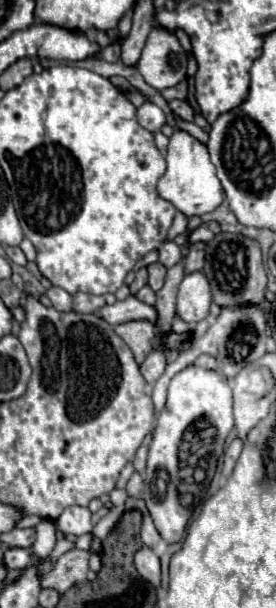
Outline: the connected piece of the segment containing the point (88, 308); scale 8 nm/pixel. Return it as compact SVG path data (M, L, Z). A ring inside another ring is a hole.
M78 292L74 296L74 310L78 314L94 314L98 312L102 306L116 302L114 294L102 294L102 296L94 296L94 294L82 294Z

